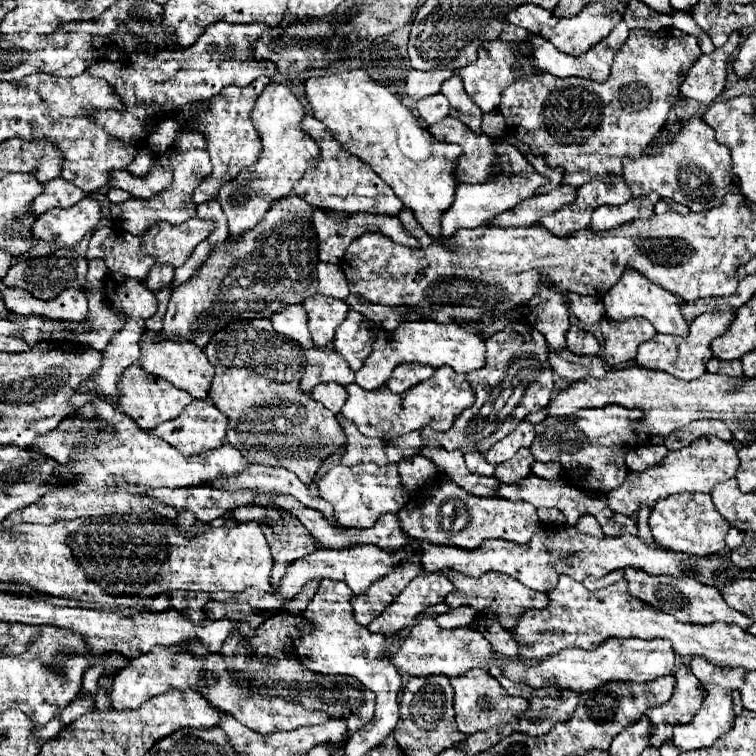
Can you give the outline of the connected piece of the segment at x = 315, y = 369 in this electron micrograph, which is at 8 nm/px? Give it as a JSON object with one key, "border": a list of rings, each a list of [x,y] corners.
{"border":[[[310,348],[304,352],[308,366],[304,372],[304,378],[300,382],[300,388],[304,394],[310,394],[314,386],[322,382],[338,382],[338,384],[352,384],[354,382],[354,372],[348,368],[346,360],[338,356],[334,350],[320,350],[320,348]]]}

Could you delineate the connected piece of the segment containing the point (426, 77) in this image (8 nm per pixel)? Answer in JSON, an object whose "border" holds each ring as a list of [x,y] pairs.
{"border":[[[412,70],[406,78],[406,94],[416,102],[424,96],[430,94],[438,94],[440,92],[440,84],[450,78],[452,72],[450,70],[434,70],[434,72],[418,72]]]}

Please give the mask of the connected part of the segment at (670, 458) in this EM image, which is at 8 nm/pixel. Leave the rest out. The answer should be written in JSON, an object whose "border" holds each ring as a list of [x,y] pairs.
{"border":[[[702,436],[698,440],[692,440],[686,448],[668,452],[668,456],[654,468],[642,470],[642,472],[628,472],[624,484],[610,492],[606,496],[610,510],[632,516],[640,506],[652,508],[656,500],[668,496],[668,494],[680,494],[680,492],[712,492],[714,484],[724,482],[728,478],[734,478],[738,472],[738,454],[736,446],[726,440],[718,440],[716,436]]]}

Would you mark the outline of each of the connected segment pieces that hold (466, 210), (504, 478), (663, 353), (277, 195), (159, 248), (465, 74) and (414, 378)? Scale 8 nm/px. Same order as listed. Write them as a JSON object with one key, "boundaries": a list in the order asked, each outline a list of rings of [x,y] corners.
{"boundaries":[[[[502,142],[496,148],[496,158],[498,158],[498,166],[500,166],[500,174],[498,176],[490,176],[488,182],[484,184],[458,184],[456,192],[454,192],[454,204],[448,208],[448,212],[442,212],[442,236],[452,236],[454,230],[458,228],[478,228],[484,222],[488,222],[490,218],[494,218],[496,214],[514,208],[516,204],[520,204],[522,200],[536,196],[536,188],[540,188],[542,184],[546,184],[546,178],[542,178],[532,164],[522,156],[522,152],[510,144],[510,142]]],[[[522,448],[516,452],[514,458],[502,462],[496,466],[494,476],[500,482],[514,482],[514,480],[522,480],[522,476],[530,476],[530,466],[534,464],[534,456],[530,454],[528,448]]],[[[706,312],[698,318],[694,318],[694,322],[690,322],[690,332],[688,336],[670,336],[670,334],[656,334],[650,342],[640,344],[638,348],[638,356],[636,356],[636,364],[642,368],[650,368],[650,370],[662,370],[668,372],[672,376],[680,376],[682,380],[694,380],[700,378],[706,372],[706,362],[712,358],[710,354],[710,342],[724,334],[728,324],[732,322],[734,312]]],[[[268,84],[266,90],[260,94],[250,120],[254,128],[258,130],[262,152],[254,166],[240,172],[234,180],[226,182],[218,194],[216,200],[220,202],[230,228],[230,238],[236,240],[248,230],[252,230],[270,210],[270,204],[274,200],[280,200],[282,196],[288,196],[292,192],[294,182],[298,182],[304,172],[320,160],[320,148],[306,132],[300,128],[300,120],[306,114],[304,106],[296,100],[296,96],[288,90],[284,84]]],[[[190,218],[180,226],[154,224],[154,228],[146,232],[146,236],[134,236],[128,232],[116,232],[114,228],[102,228],[90,238],[86,258],[88,260],[100,258],[106,262],[110,272],[122,272],[122,276],[130,276],[142,282],[154,264],[170,264],[174,268],[182,266],[192,254],[192,250],[196,248],[196,244],[206,240],[212,230],[214,230],[214,224],[200,218]]],[[[484,40],[478,48],[478,58],[466,66],[460,68],[460,76],[464,80],[464,88],[468,96],[476,102],[476,106],[482,112],[492,112],[500,104],[502,90],[512,84],[512,80],[518,80],[518,56],[514,52],[514,44],[504,40]]],[[[400,364],[394,368],[390,380],[386,382],[386,388],[392,392],[406,392],[408,388],[420,384],[422,380],[430,378],[434,368],[424,366],[424,364]]]]}

